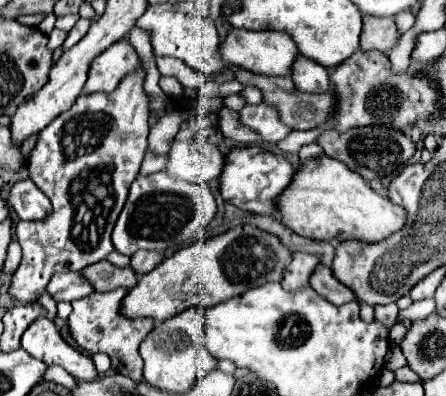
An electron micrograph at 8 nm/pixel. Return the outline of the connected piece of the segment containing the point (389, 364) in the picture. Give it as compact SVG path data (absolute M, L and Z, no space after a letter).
M394 347L385 356L385 365L386 368L392 371L395 371L401 367L404 367L407 365L407 361L402 353L400 348Z

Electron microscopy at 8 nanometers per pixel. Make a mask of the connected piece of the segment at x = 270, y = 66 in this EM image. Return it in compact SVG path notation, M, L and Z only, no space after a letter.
M230 30L226 34L226 38L220 42L218 46L220 50L220 58L226 64L234 64L240 66L248 72L254 74L262 74L262 76L286 76L290 74L290 66L294 62L294 58L298 56L296 44L292 42L292 38L288 38L288 34L276 32L276 30L264 30L264 32L252 32L252 30Z

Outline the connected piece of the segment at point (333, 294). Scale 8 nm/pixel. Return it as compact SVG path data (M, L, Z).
M320 264L320 270L316 270L316 274L312 274L312 282L310 286L322 296L322 298L328 298L328 302L334 302L336 306L342 306L342 304L348 304L348 302L354 302L356 296L352 290L348 290L344 284L340 284L332 270L322 266Z

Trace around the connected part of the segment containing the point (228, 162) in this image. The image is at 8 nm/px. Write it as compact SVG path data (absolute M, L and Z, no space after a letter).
M238 146L238 148L230 148L230 152L224 154L224 166L218 176L218 188L226 202L254 214L274 216L276 214L274 200L292 182L292 174L294 168L286 156L280 158L278 154L272 154L258 146L254 148Z

